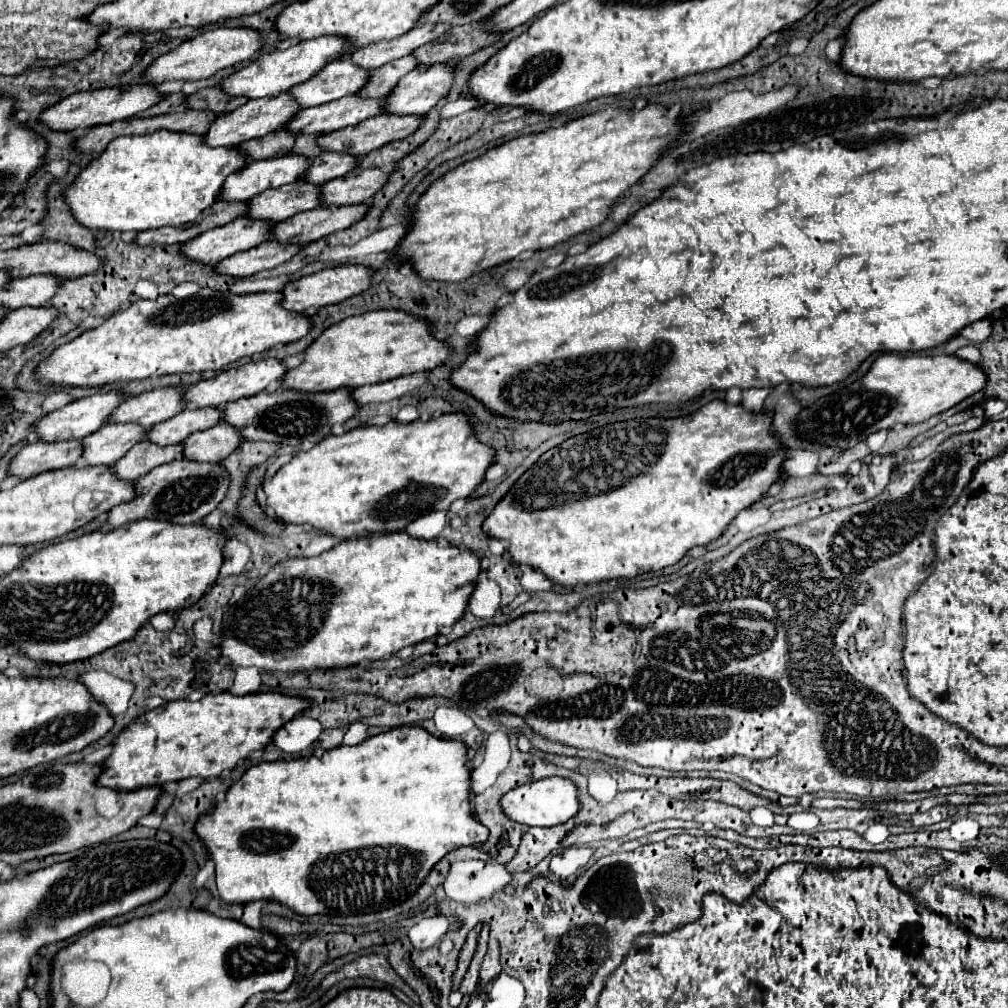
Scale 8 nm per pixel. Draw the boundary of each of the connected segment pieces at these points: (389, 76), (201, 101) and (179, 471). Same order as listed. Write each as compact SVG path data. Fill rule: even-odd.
M406 55L404 59L396 59L392 63L386 63L384 67L372 69L366 87L362 87L358 91L358 95L382 99L388 95L388 91L392 91L392 87L398 83L400 77L404 77L406 73L410 73L416 67L418 67L416 59L412 55Z
M208 87L208 89L200 89L192 95L188 95L186 99L186 107L188 109L196 109L196 111L212 111L216 115L222 113L230 113L236 107L244 105L248 99L244 97L228 97L220 93L220 87Z
M176 459L136 479L134 499L112 507L112 511L108 511L106 523L110 527L122 527L130 521L140 521L140 519L156 519L178 525L200 523L210 511L216 509L216 505L224 499L226 491L228 491L228 473L218 463L210 465L188 459Z

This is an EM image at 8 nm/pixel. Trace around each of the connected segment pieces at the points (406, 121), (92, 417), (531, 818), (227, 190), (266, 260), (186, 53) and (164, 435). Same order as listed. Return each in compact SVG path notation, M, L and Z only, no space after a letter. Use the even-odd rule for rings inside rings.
M376 115L372 119L364 119L364 123L324 133L316 139L316 145L322 151L362 157L374 149L380 149L386 143L412 135L418 125L420 117L416 115Z
M96 393L96 395L90 395L90 397L84 397L84 399L78 399L78 401L72 401L52 413L46 413L44 417L40 417L36 423L32 423L30 431L36 435L38 441L48 441L48 443L54 443L54 441L70 441L70 439L84 439L86 435L98 431L102 425L108 423L108 415L114 411L114 407L120 405L120 401L124 401L124 397L120 393Z
M546 777L546 779L530 781L526 785L510 789L504 797L500 797L500 809L512 821L528 825L528 827L532 827L532 825L540 825L540 827L560 825L578 813L576 785L564 777Z
M284 155L276 159L262 159L248 163L244 171L228 175L228 181L224 181L224 191L220 191L220 199L248 201L250 197L270 187L282 187L286 183L294 183L300 177L300 173L306 171L306 167L308 159L298 155Z
M264 241L258 247L252 247L248 251L240 251L240 255L230 255L228 259L214 265L214 271L218 275L230 275L230 277L250 277L262 269L274 269L282 265L284 261L292 259L300 247L296 245L282 245L276 241Z
M218 27L206 33L196 35L194 39L184 41L180 47L172 49L170 53L160 55L152 65L146 67L142 73L142 81L148 85L160 85L164 81L198 81L214 75L216 71L224 67L232 67L238 61L244 61L252 57L262 45L260 35L254 29L230 29L230 27Z
M206 407L206 409L186 409L174 415L172 419L166 419L162 423L156 423L156 427L150 427L146 431L146 441L154 445L176 445L184 441L192 431L208 429L216 423L220 423L222 413L220 409Z

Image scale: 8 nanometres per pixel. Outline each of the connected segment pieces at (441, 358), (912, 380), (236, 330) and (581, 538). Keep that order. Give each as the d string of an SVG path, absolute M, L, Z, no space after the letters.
M394 309L370 311L330 325L306 347L302 363L288 369L280 385L282 389L304 393L326 393L342 387L356 389L418 371L430 371L444 363L448 355L450 347L432 337L432 327L424 319Z
M882 353L874 359L872 367L862 379L828 397L820 397L802 409L794 421L794 429L804 441L836 449L850 449L864 437L880 429L890 429L896 423L908 425L926 421L932 415L938 415L964 401L984 385L984 371L978 365L966 363L954 355L900 357L894 353Z
M202 291L184 299L174 295L154 301L140 299L130 309L110 315L100 327L84 331L74 341L56 347L40 361L34 377L42 385L102 387L154 375L222 371L242 357L298 341L310 331L310 317L282 309L280 297L280 293L266 291L250 295Z
M710 401L696 413L688 417L676 417L676 419L632 419L622 423L610 423L604 427L598 427L594 431L576 435L560 443L558 447L546 451L522 477L510 487L510 491L496 503L488 519L484 519L484 533L494 539L508 541L506 553L510 555L512 563L516 565L528 565L542 575L546 575L552 583L558 583L562 587L574 587L574 585L586 585L586 583L598 583L608 579L632 579L636 575L658 571L668 565L678 563L684 553L696 545L708 545L716 537L724 533L724 529L730 525L730 521L746 507L756 503L762 493L780 479L782 473L782 461L784 461L784 447L770 435L770 413L750 413L742 409L742 405L730 405L726 401Z

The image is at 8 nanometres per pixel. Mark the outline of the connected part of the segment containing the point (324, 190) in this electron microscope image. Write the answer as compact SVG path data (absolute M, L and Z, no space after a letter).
M354 169L348 175L330 179L320 185L320 205L358 205L372 199L386 183L388 173L380 169Z

